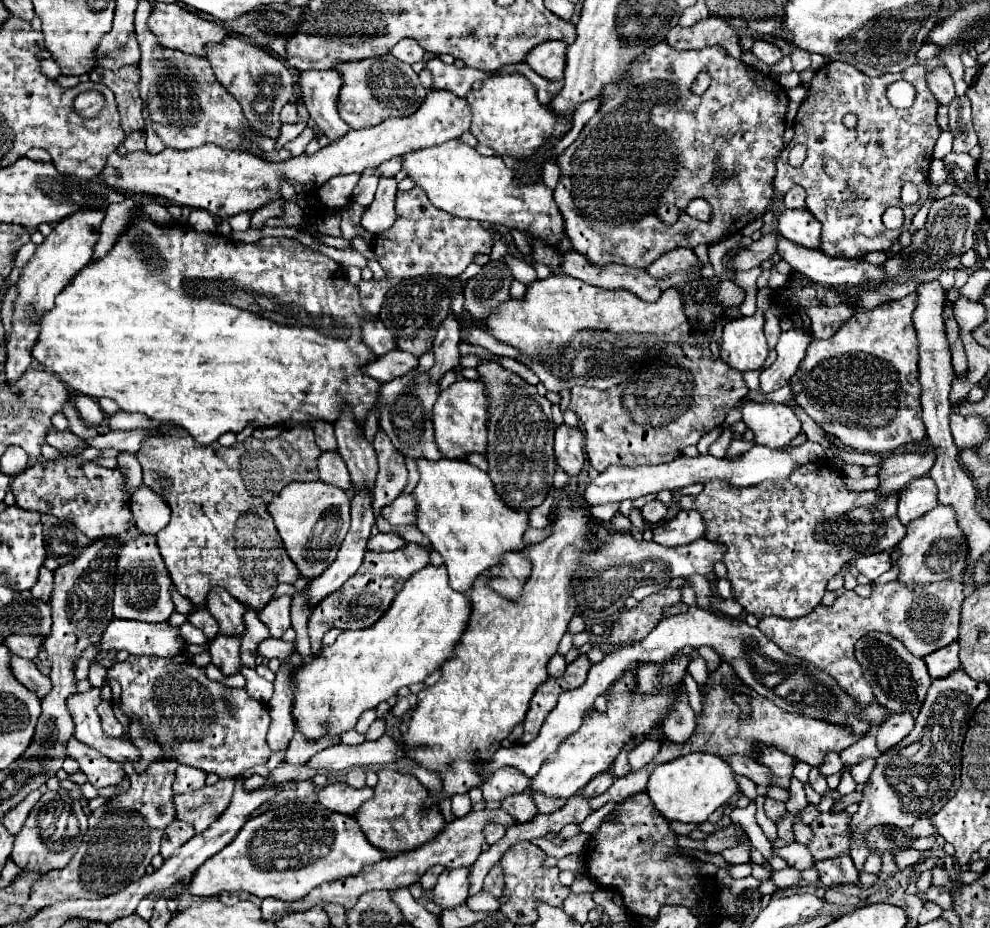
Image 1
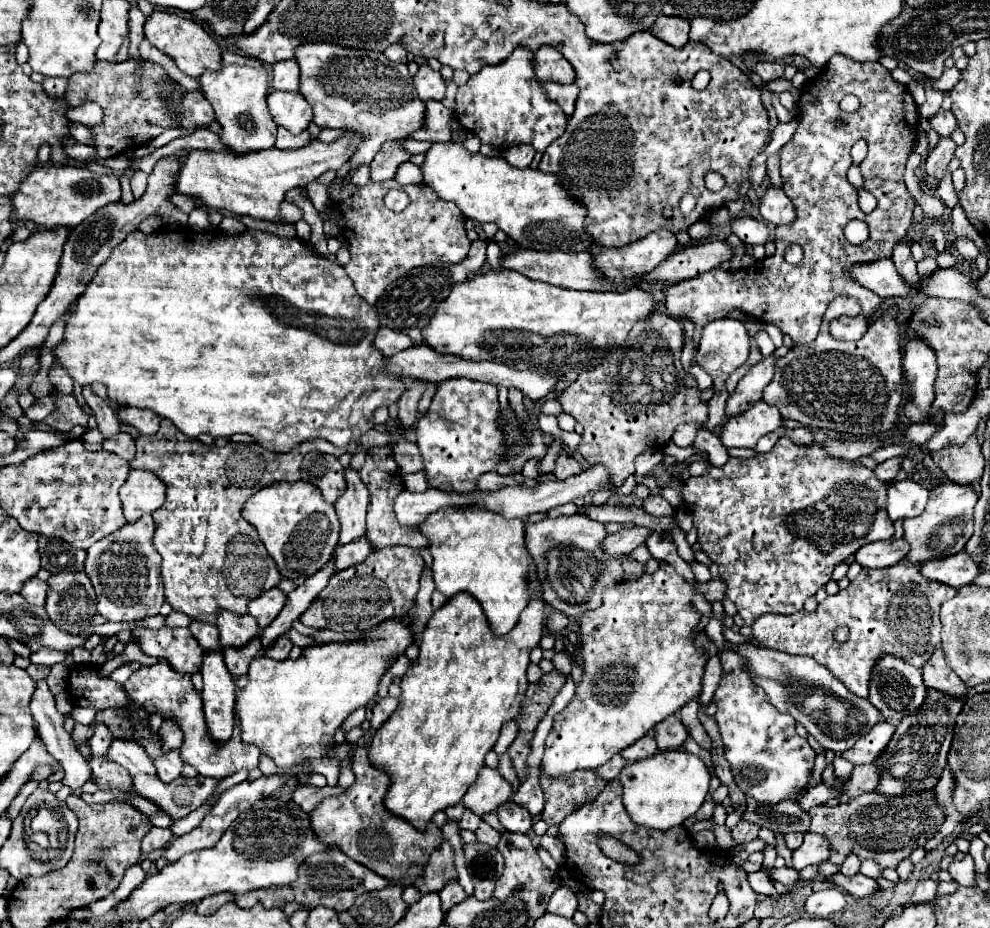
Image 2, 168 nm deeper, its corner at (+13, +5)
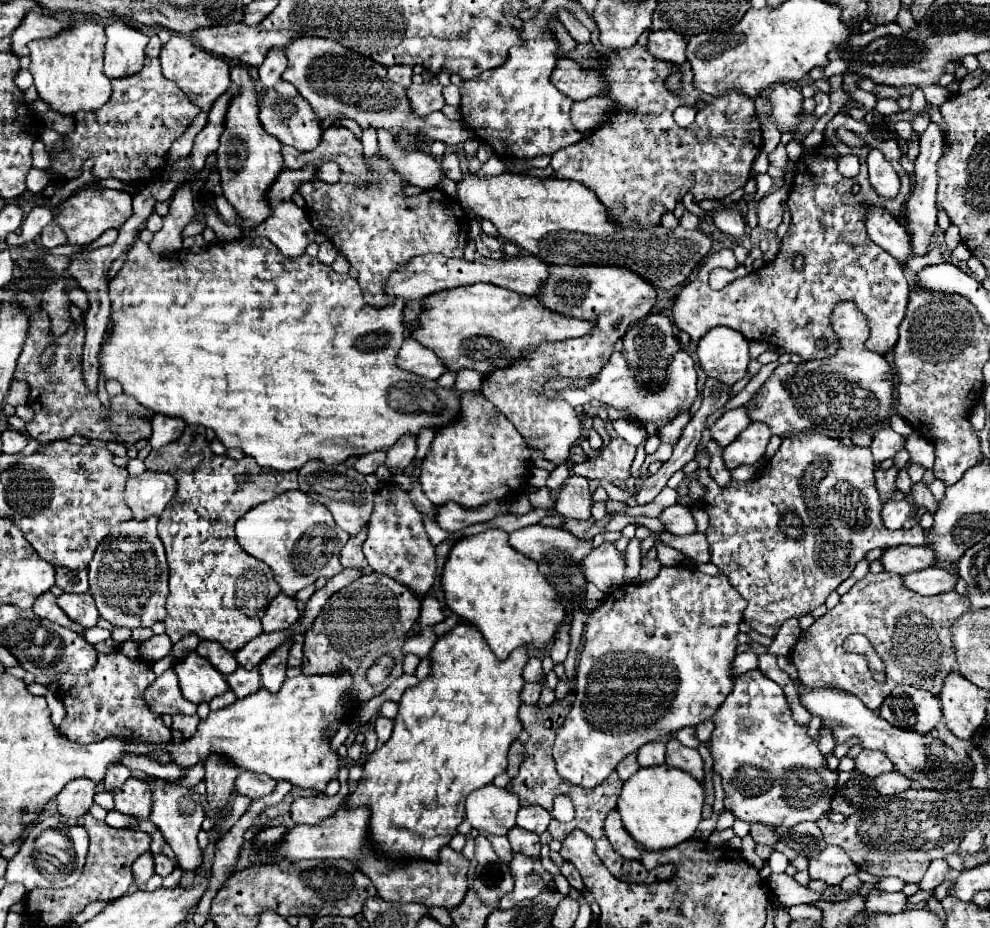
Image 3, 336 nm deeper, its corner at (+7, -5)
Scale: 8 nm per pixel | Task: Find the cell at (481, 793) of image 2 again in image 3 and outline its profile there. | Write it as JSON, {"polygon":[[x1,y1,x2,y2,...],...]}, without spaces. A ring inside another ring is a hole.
{"polygon":[[494,783,472,791,466,799,466,819,470,821,470,825,474,829,486,831,488,835,506,835,506,831,516,825,516,811,518,809,520,809,518,797,514,793,510,793,508,789,496,787]]}

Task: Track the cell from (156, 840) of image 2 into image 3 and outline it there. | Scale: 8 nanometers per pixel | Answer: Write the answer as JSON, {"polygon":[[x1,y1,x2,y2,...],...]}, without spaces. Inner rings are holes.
{"polygon":[[150,851,142,853,142,855,134,861,132,869,134,869,134,879,136,879,138,883,146,883,146,881,154,875,154,855,152,855]]}

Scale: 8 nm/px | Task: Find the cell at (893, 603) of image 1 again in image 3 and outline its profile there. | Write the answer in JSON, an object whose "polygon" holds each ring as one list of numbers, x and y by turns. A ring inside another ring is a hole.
{"polygon":[[888,571,878,575,868,573,864,579,856,581,846,595,840,597,840,603,834,609,826,611,826,615,816,619,798,637,790,659,794,657,798,679,806,685,830,685,842,691,850,691,872,711,882,705,886,695,890,695,898,683,910,683,938,695,942,689,942,679,956,665,948,627,966,611,970,611,970,601,956,591,924,597,910,591,898,575,890,575],[852,633,866,635,872,649,886,665,884,683,872,677,864,653,856,655,844,651,842,643]]}

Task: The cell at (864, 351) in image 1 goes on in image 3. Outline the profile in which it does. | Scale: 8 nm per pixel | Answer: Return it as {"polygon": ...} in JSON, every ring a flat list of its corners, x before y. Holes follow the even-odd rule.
{"polygon":[[844,301,834,307,832,329,838,337,838,351,828,359,778,365,748,403,752,421,768,423,778,437,800,431,854,433,888,425,894,409,894,373,884,355,864,349,868,321,852,301]]}

